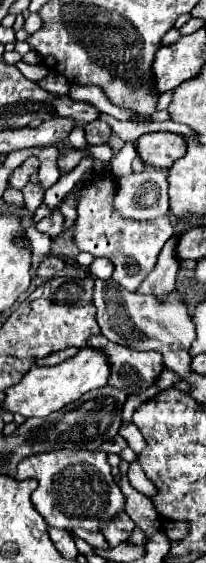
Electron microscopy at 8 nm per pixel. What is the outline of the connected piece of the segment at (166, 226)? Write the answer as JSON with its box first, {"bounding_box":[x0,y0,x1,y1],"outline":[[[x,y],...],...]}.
{"bounding_box":[74,172,174,292],"outline":[[[94,172],[90,182],[78,192],[78,218],[74,226],[74,242],[80,252],[90,252],[94,258],[102,256],[114,264],[114,280],[124,286],[128,292],[136,292],[140,282],[148,276],[148,270],[156,264],[156,258],[162,246],[174,236],[174,228],[168,216],[152,218],[152,220],[134,220],[116,214],[114,200],[116,196],[116,180],[108,172]]]}

